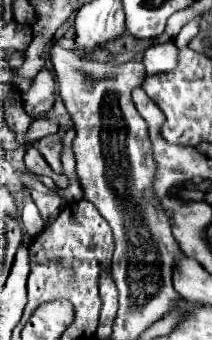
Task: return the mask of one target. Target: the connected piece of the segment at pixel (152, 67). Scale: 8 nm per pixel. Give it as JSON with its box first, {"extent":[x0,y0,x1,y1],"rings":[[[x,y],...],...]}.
{"extent":[144,42,178,74],"rings":[[[154,42],[144,52],[146,74],[156,72],[172,72],[178,64],[178,46],[176,42]]]}

